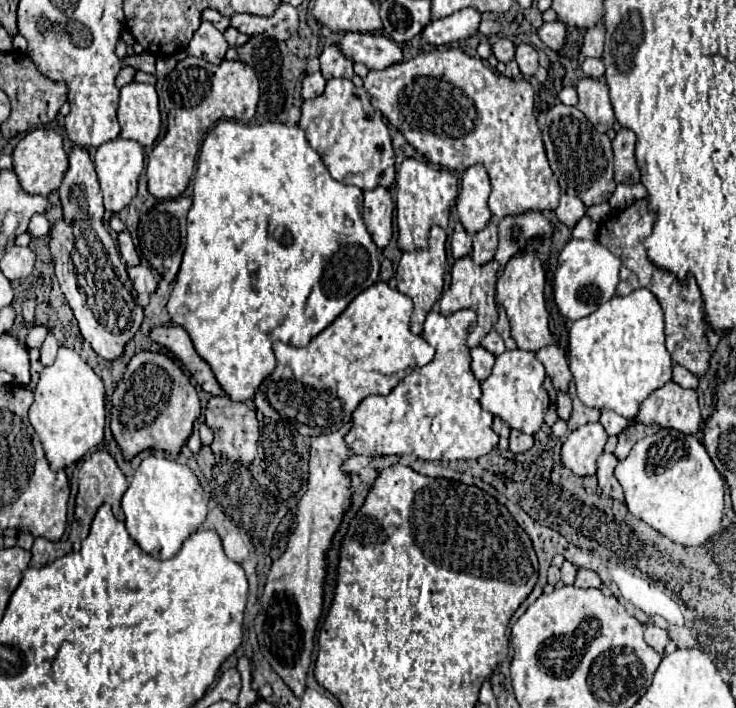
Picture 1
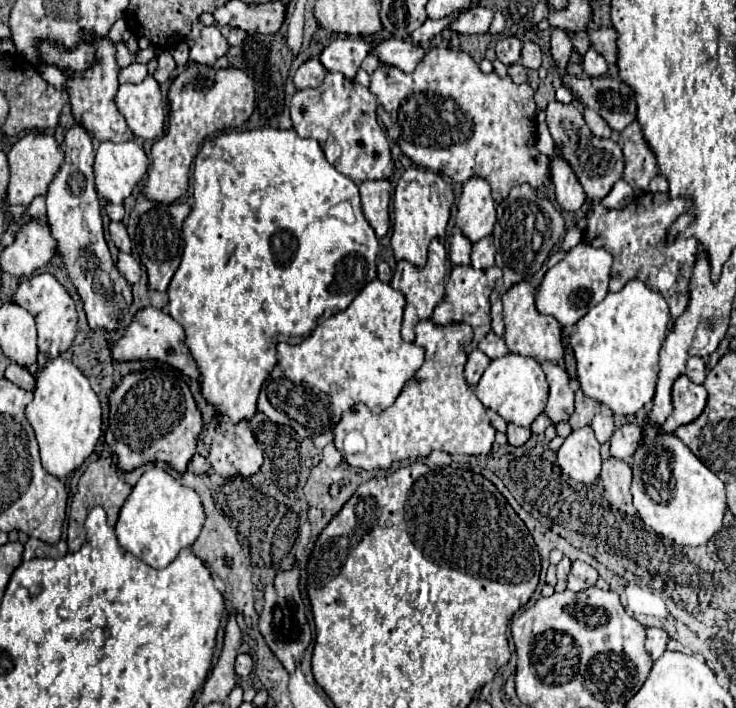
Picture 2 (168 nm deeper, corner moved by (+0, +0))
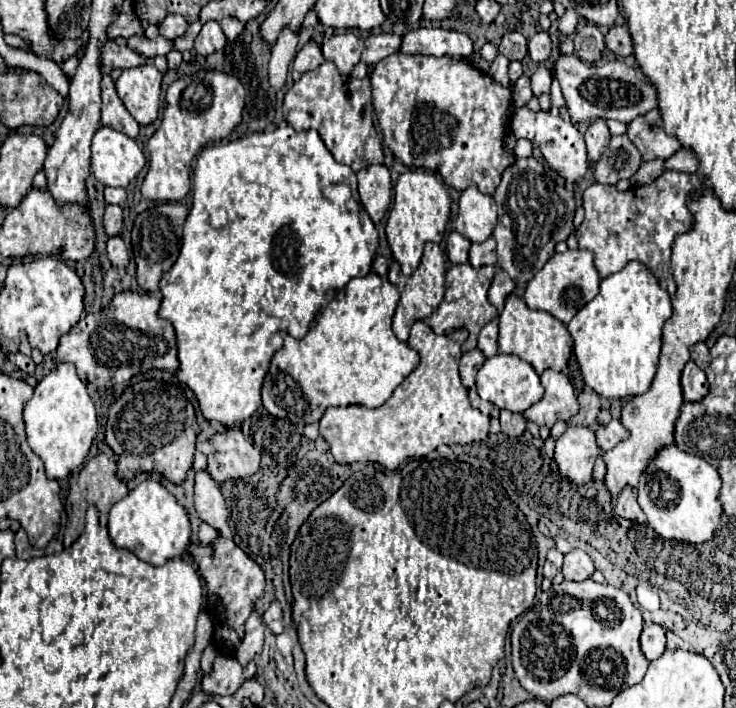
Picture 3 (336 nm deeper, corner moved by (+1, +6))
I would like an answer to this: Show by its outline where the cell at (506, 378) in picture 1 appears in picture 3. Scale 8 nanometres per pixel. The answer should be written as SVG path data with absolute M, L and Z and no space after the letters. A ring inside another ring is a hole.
M504 353L486 359L486 363L480 367L476 375L476 387L478 387L478 395L484 401L490 401L498 409L508 409L512 413L524 413L528 407L538 403L544 395L540 375L534 371L534 367L516 355L504 355Z

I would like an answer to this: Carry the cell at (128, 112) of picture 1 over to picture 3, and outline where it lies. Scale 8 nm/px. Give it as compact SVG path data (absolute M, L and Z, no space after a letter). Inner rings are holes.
M152 63L126 69L116 81L118 97L142 127L154 123L158 117L160 83L162 73Z

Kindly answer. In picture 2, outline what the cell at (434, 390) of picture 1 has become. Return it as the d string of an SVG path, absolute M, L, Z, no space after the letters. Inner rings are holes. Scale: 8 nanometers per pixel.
M431 319L419 321L415 327L415 345L425 349L425 363L421 369L405 383L401 395L397 401L385 409L379 415L373 415L363 403L357 403L349 411L341 415L341 421L333 429L333 443L337 451L343 455L343 461L351 467L359 469L389 469L391 463L395 461L405 461L405 459L417 459L417 457L427 457L431 451L441 449L451 455L481 455L489 453L491 445L495 441L495 429L487 419L485 407L481 401L475 397L471 387L465 383L463 377L463 367L467 361L465 355L465 345L469 345L473 339L473 331L465 323L455 323L455 325L435 325Z

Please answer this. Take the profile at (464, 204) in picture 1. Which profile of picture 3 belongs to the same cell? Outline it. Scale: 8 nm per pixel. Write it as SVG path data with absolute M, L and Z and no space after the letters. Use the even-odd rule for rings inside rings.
M470 185L460 195L460 209L454 221L456 231L472 243L486 241L496 227L496 203L490 195L484 195Z

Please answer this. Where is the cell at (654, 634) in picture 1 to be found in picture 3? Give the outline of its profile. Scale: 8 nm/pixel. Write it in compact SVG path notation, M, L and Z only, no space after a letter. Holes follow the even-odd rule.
M646 623L644 631L640 635L640 645L642 645L642 653L652 661L658 659L664 653L664 645L666 645L666 629L654 623Z

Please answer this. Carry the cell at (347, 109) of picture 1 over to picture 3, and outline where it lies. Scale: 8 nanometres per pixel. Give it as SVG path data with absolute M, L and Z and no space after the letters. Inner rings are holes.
M324 61L320 69L304 73L284 97L284 119L296 131L316 129L332 157L352 171L360 171L372 163L384 163L382 141L374 129L372 115L370 81L340 75L332 61Z

